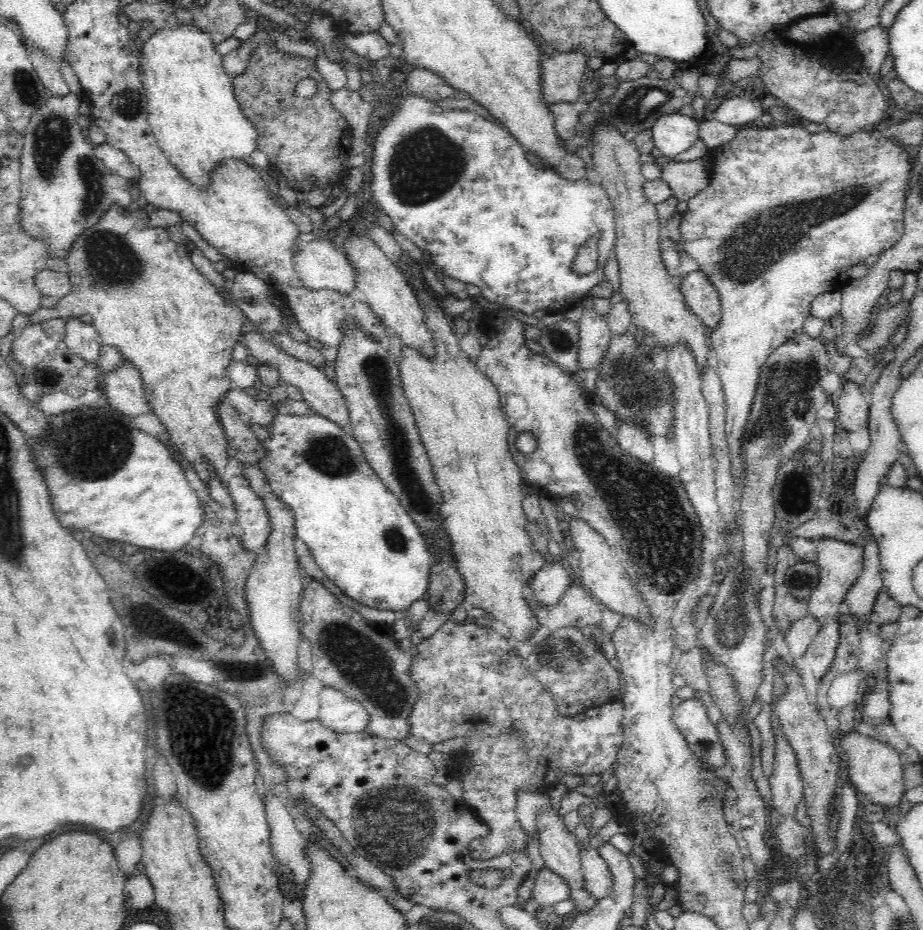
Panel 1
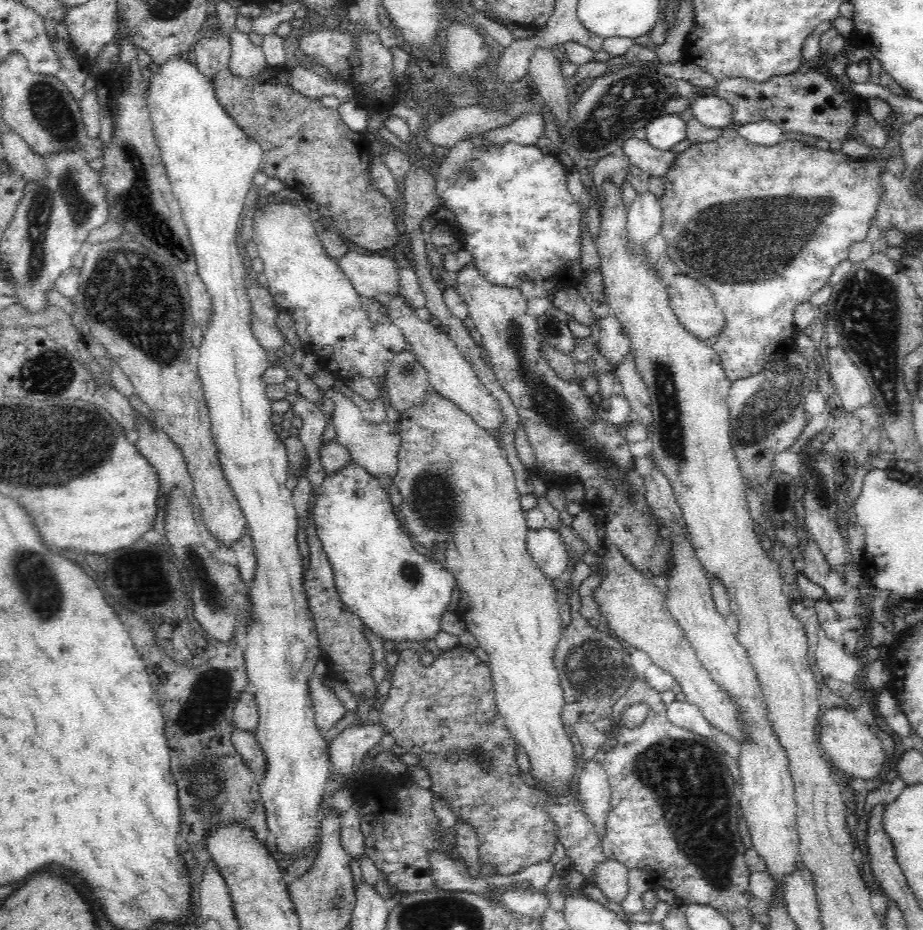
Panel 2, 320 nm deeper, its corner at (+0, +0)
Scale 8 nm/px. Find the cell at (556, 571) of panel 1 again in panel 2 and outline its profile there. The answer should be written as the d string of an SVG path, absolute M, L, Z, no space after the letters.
M544 527L538 528L538 530L528 528L526 537L526 547L530 557L545 576L552 581L555 578L564 577L569 557L560 535L554 530Z

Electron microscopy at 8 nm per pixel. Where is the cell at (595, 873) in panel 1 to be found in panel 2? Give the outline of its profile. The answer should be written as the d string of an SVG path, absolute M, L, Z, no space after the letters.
M606 859L595 868L595 885L606 900L622 903L629 892L629 868L620 861Z

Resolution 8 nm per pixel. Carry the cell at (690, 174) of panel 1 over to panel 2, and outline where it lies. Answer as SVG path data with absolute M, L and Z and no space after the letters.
M633 136L624 140L621 150L628 157L630 164L637 166L651 177L664 176L674 160L674 153L671 151L654 148L646 139Z

